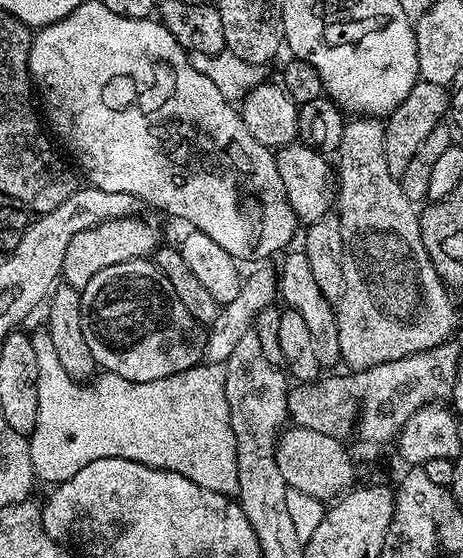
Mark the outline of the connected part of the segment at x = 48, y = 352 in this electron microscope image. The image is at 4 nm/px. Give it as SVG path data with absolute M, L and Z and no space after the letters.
M46 331L33 332L31 339L34 343L34 355L38 355L38 419L34 423L34 431L28 437L28 446L30 447L32 471L39 480L41 477L44 481L59 483L70 479L70 475L74 475L74 471L82 471L82 467L86 467L86 463L90 463L94 459L117 457L118 459L130 459L134 463L142 463L146 467L174 471L178 475L190 479L190 483L198 483L198 487L206 487L206 491L218 491L227 497L236 497L238 455L236 454L234 431L230 427L230 407L226 407L226 371L223 364L201 363L181 373L170 375L166 379L154 379L150 383L138 383L130 379L122 379L122 375L105 372L101 372L99 376L87 383L81 383L75 381L70 375L66 375L62 363L58 363L58 355L54 352L54 343L50 343L50 335Z

